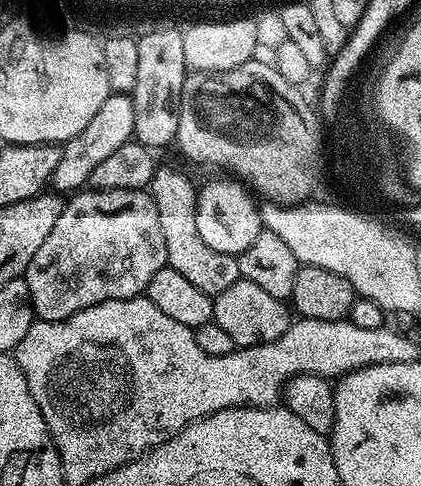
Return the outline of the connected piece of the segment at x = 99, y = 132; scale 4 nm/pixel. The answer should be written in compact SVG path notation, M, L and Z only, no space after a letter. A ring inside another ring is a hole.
M109 92L106 103L102 103L102 107L98 107L94 119L90 119L90 123L86 123L86 127L82 127L82 131L78 131L78 135L74 135L68 141L63 142L58 167L54 171L51 184L57 185L57 187L55 186L57 190L83 190L88 185L90 171L94 171L94 167L98 167L98 163L103 163L109 155L118 151L118 147L122 147L127 141L133 140L135 132L136 105L131 96L126 93Z

